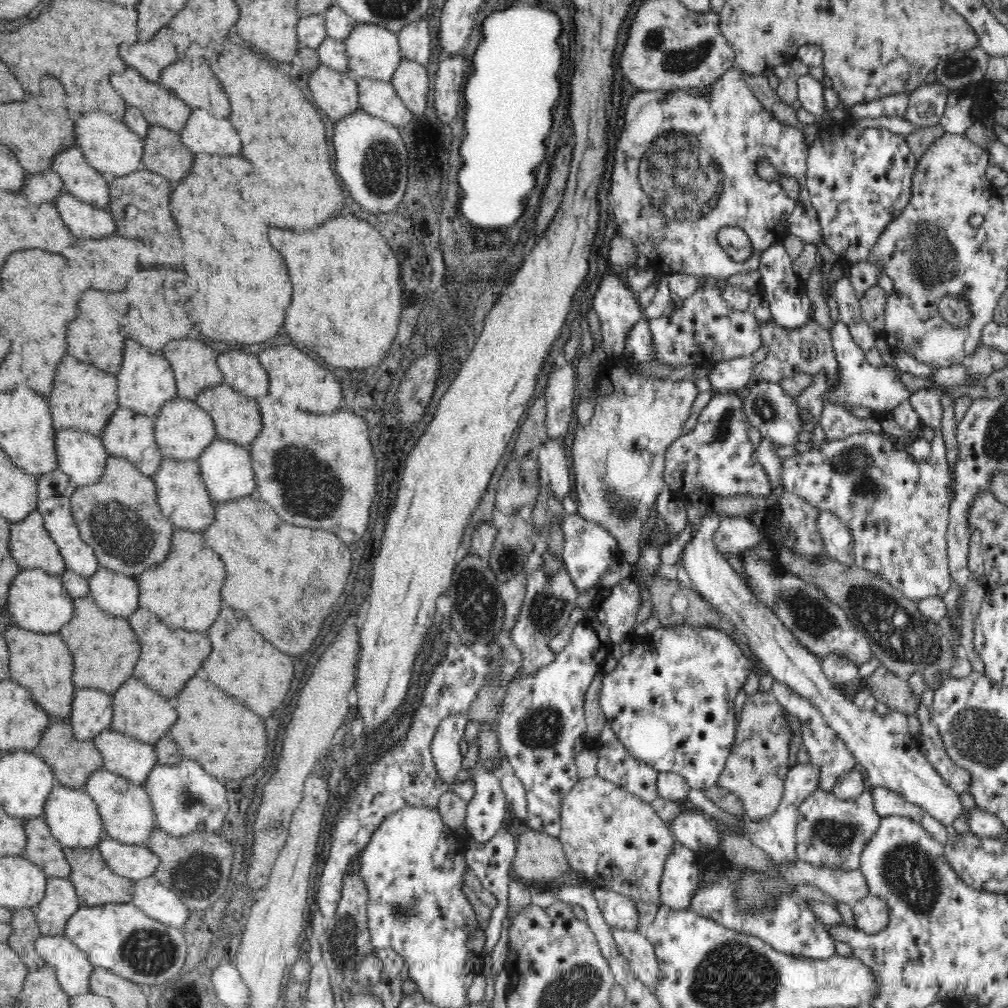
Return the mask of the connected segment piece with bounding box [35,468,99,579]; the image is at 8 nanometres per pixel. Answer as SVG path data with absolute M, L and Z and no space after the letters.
M59 468L52 472L41 473L37 480L37 502L36 508L44 519L44 528L48 531L49 538L56 543L58 552L65 561L68 569L89 578L99 567L93 549L80 538L80 531L76 528L76 521L69 510L69 497L72 496L74 488L71 486L71 479Z

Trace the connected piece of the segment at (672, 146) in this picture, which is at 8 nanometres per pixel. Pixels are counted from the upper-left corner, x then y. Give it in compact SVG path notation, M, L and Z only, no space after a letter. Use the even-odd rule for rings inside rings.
M736 66L724 75L724 78L720 80L720 84L716 84L716 90L714 90L714 98L712 98L712 100L700 98L700 95L698 96L698 100L696 100L696 98L694 98L694 100L674 100L674 91L666 91L666 94L658 94L658 91L638 91L638 94L634 94L634 96L628 100L626 118L624 118L624 124L621 124L620 127L616 151L614 152L613 171L610 178L609 200L611 202L610 208L612 208L612 210L610 210L611 216L614 216L614 222L616 222L616 226L618 226L616 230L619 236L626 241L632 242L638 252L642 252L642 254L648 257L652 267L666 277L673 273L686 273L712 279L726 280L728 277L734 276L734 274L748 273L749 271L757 270L761 261L760 256L762 256L762 252L766 251L767 248L772 245L782 243L786 236L790 234L790 219L796 205L809 200L809 192L807 189L807 158L809 146L807 146L806 136L803 135L802 129L780 121L773 116L772 112L765 109L762 103L753 95L753 91L745 82L742 72L737 70ZM761 156L766 156L768 162L774 166L781 176L788 176L788 178L796 178L796 180L798 180L800 187L798 200L790 198L779 181L768 182L758 177L755 168L756 161ZM735 226L738 226L740 230L746 232L753 247L753 255L750 255L742 262L734 261L716 240L716 234L718 234L720 228Z

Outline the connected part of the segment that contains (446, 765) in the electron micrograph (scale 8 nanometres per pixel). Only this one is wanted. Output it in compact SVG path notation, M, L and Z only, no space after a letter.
M455 712L447 716L440 722L434 739L431 740L431 753L439 775L450 784L454 784L454 779L462 769L460 740L468 721L467 713Z

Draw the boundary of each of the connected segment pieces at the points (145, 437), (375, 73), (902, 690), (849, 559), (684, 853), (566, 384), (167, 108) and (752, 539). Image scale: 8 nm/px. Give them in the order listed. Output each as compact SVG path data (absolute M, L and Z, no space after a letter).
M120 406L116 408L116 412L106 422L100 438L109 456L128 459L146 477L153 476L163 459L154 440L154 418L140 415L133 412L132 409Z
M358 22L353 26L343 43L348 70L353 77L356 79L367 77L383 82L393 80L393 72L396 72L396 67L402 60L397 33L378 24Z
M880 664L872 674L865 677L856 692L865 689L862 685L867 686L877 703L882 703L888 710L898 709L909 716L916 715L919 700L910 689L907 679L889 671L884 665Z
M821 511L816 525L827 555L841 564L854 565L853 534L848 525L830 511Z
M674 842L665 857L664 872L661 873L661 905L670 909L686 910L690 897L696 892L697 870L696 853L688 846Z
M571 363L559 370L549 372L549 380L544 389L547 410L547 437L566 437L574 411L576 398L575 373Z
M126 68L122 76L112 76L112 86L122 95L125 104L136 107L144 115L150 125L158 125L179 134L184 128L185 121L188 120L192 108L183 100L180 100L172 92L161 87L159 83L154 83L144 78L136 69Z
M722 516L720 526L714 534L716 549L728 558L730 555L740 557L746 549L757 545L763 536L759 525L744 516Z

